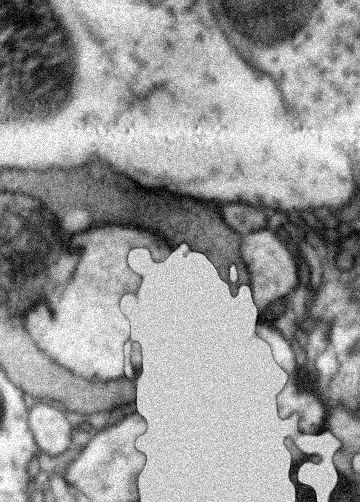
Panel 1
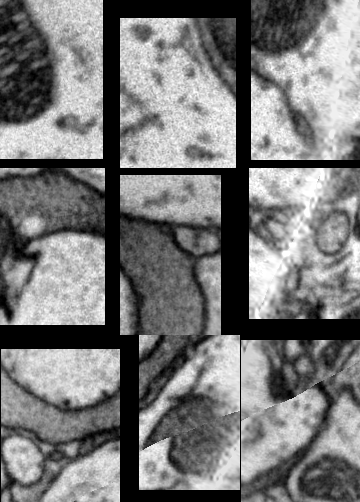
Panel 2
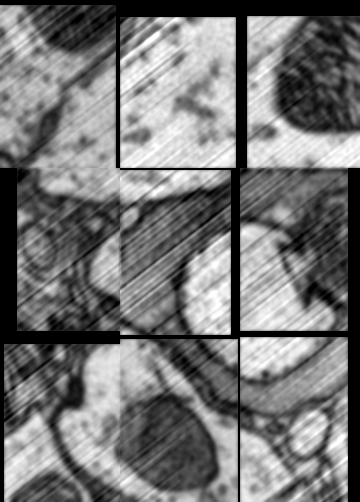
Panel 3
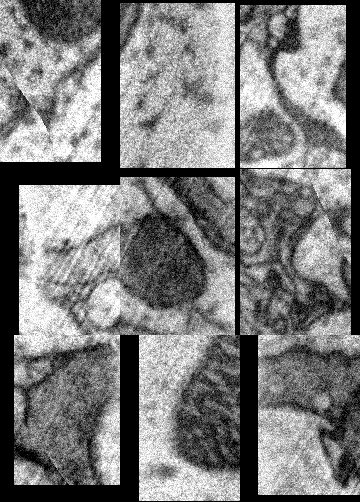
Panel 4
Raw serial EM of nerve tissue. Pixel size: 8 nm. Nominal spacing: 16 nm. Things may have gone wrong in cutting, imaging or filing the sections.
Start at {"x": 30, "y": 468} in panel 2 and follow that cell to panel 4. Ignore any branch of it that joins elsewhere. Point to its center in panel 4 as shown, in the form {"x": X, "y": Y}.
{"x": 106, "y": 306}

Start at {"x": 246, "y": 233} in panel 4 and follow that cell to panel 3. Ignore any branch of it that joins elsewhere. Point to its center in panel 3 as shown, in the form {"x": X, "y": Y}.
{"x": 37, "y": 246}

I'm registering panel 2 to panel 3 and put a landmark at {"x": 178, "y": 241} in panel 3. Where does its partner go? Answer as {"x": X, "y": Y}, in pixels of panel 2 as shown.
{"x": 136, "y": 262}

